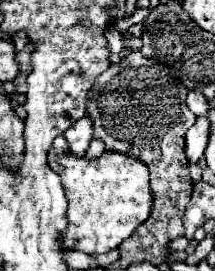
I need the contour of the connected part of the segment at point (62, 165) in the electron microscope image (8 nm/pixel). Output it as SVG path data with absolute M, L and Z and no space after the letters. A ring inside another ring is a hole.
M57 136L49 150L49 166L61 176L69 200L69 222L61 240L65 248L81 250L87 254L109 252L113 248L119 248L119 244L127 240L135 232L135 228L149 218L149 168L139 158L113 150L105 150L99 158L77 158L69 150L65 136Z

